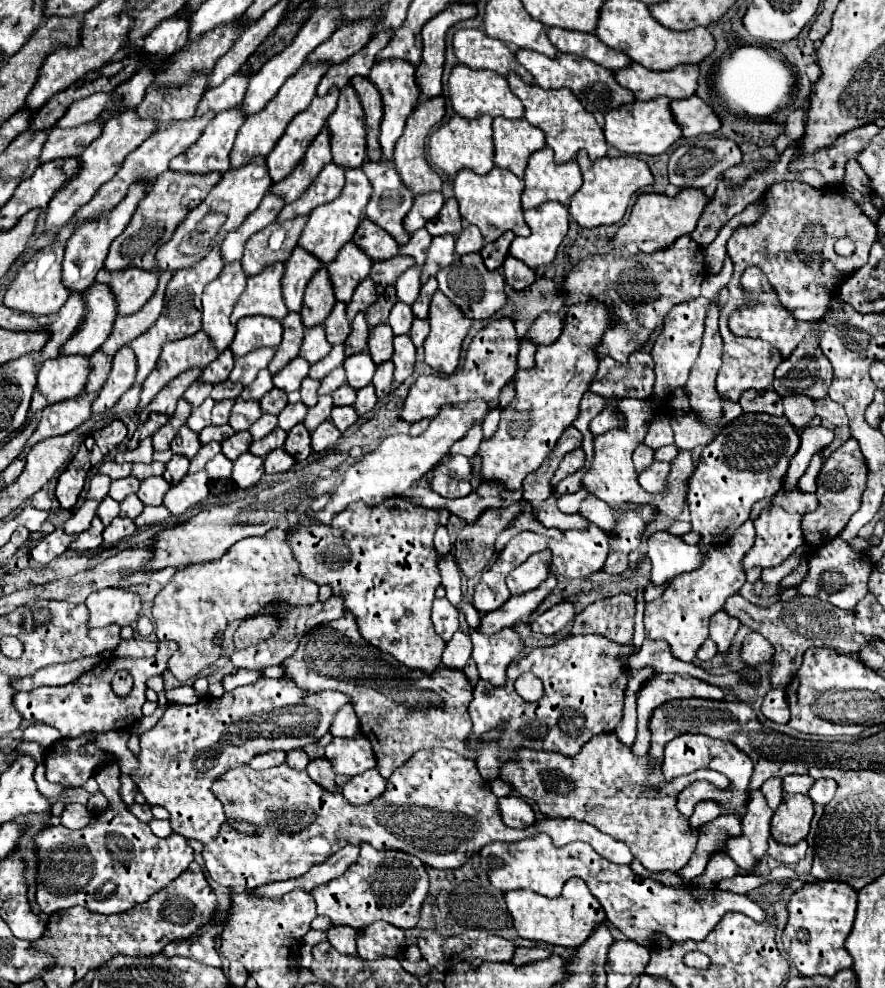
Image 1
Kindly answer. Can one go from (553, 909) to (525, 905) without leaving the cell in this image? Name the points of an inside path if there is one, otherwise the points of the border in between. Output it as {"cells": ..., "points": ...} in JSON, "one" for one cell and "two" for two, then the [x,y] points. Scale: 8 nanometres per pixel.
{"cells":"one","points":[[535,906],[526,910]]}

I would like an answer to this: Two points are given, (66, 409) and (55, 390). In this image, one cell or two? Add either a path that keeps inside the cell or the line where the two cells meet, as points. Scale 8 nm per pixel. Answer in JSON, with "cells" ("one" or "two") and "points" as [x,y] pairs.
{"cells":"two","points":[[37,417],[45,406],[50,406],[55,402],[74,398],[77,394],[84,393]]}

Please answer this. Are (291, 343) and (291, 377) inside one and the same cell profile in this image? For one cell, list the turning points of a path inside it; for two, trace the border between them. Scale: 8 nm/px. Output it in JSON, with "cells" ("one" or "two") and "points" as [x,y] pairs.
{"cells":"two","points":[[272,375],[275,375],[277,372],[279,372],[279,370],[282,370],[285,366],[288,366],[289,362],[292,362],[299,355]]}

